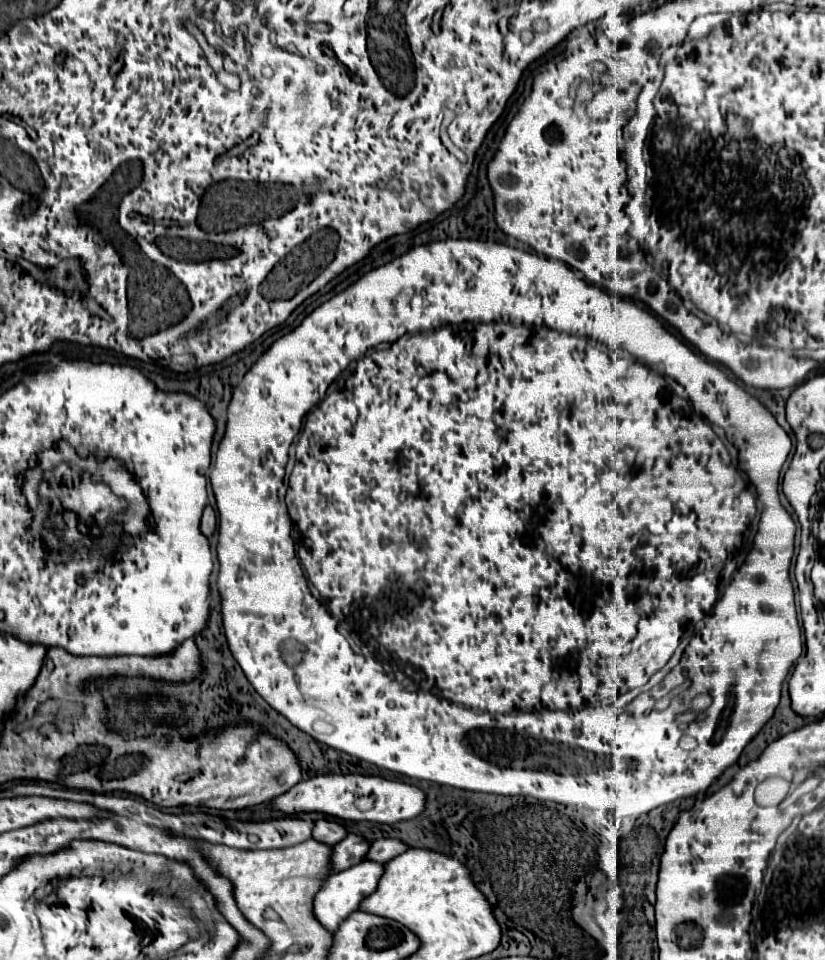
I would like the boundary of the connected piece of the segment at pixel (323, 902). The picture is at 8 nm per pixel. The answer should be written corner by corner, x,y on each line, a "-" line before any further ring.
362,860
360,864
348,868
348,870
342,870
342,872
336,872
332,876
332,880
328,880
324,884
324,890
320,892
320,896
314,898
314,914
316,918
322,922
322,926
326,926
328,930
334,930
356,910
360,910
360,904
362,900
368,896
368,894
374,894
378,884
380,884
380,878
384,876
384,870
386,870
386,864
384,862
372,862
372,860

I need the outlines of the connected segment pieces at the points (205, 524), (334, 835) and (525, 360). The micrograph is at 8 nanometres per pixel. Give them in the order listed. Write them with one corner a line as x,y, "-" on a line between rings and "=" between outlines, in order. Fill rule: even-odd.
208,504
208,506
204,508
204,516
202,516
202,532
204,532
206,536
212,536
214,530
216,530
216,512
214,512
214,508
=
320,818
314,826
314,838
324,844
338,844
346,836
348,836
348,830
340,822
334,822
328,818
=
449,238
449,239
447,239
447,240
440,240
440,242
428,242
428,244
422,244
422,246
416,246
416,248
412,248
412,250
408,250
408,252
406,252
406,254
402,254
402,256
398,256
398,258
394,258
394,260
392,260
392,262
388,262
388,264
384,264
384,266
378,266
378,268
374,268
374,270
370,270
370,272
368,272
368,274
364,274
364,276
362,276
362,278
360,278
360,280
358,280
358,282
354,282
354,284
352,284
352,286
348,286
348,288
346,288
346,290
344,290
344,292
340,292
340,294
336,294
336,296
334,296
334,298
330,298
330,300
328,300
328,302
324,302
324,304
320,304
320,306
318,306
318,308
316,308
316,310
314,310
314,312
312,312
312,314
308,314
308,316
306,316
306,318
304,318
304,320
302,320
302,324
300,324
300,326
298,326
298,328
294,328
294,330
292,330
292,332
288,332
288,334
286,334
286,336
282,336
282,338
278,338
278,340
276,340
276,342
274,342
274,344
272,344
272,346
270,346
270,348
268,348
268,350
266,350
266,352
264,352
264,354
262,354
262,356
260,356
260,358
258,358
258,360
256,360
256,362
254,362
254,364
252,364
252,368
250,368
250,370
248,370
248,372
246,372
246,376
244,376
244,378
242,378
242,382
240,382
240,384
238,384
238,386
236,386
236,390
234,390
234,396
232,396
232,402
230,402
230,406
228,406
228,411
227,411
227,424
226,424
226,431
225,431
225,435
224,435
224,438
222,438
222,442
220,442
220,448
218,448
218,454
216,454
216,462
214,462
214,468
212,468
212,472
210,472
210,482
212,482
212,490
214,490
214,496
216,496
216,504
218,504
218,512
220,512
220,526
218,526
218,562
219,562
219,573
218,573
218,590
220,590
220,594
222,594
222,618
224,618
224,630
226,630
226,638
228,638
228,646
230,646
230,650
232,650
232,654
234,654
234,658
236,658
236,662
238,662
238,664
240,664
240,666
242,666
242,670
244,670
244,674
246,674
246,678
248,678
248,680
250,680
250,684
252,684
252,686
254,686
254,688
256,688
256,692
258,692
258,694
260,694
260,696
262,696
262,698
264,698
264,700
266,700
266,702
268,702
268,704
270,704
270,706
274,706
274,710
278,710
278,712
280,712
280,714
284,714
284,716
286,716
286,718
288,718
288,720
290,720
290,722
292,722
292,724
294,724
294,726
298,726
298,728
300,728
300,730
304,730
304,732
306,732
306,734
310,734
310,736
312,736
312,738
316,738
316,740
318,740
318,742
324,742
324,744
328,744
328,746
332,746
332,748
336,748
336,750
342,750
342,752
346,752
346,754
350,754
350,756
356,756
356,758
360,758
360,760
366,760
366,762
370,762
370,764
376,764
376,766
378,766
378,768
386,768
386,770
392,770
392,772
398,772
398,774
404,774
404,776
408,776
408,778
418,778
418,780
428,780
428,782
436,782
436,784
444,784
444,786
454,786
454,788
462,788
462,790
470,790
470,792
488,792
488,794
504,794
504,796
518,796
518,794
522,794
522,796
532,796
532,798
536,798
536,799
535,799
535,803
537,803
537,804
542,804
542,805
543,805
543,806
544,806
544,802
541,802
541,801
540,801
540,800
552,800
552,802
560,802
560,804
568,804
568,806
582,806
582,808
590,808
590,810
606,810
606,812
614,812
614,814
616,814
616,816
618,816
618,818
622,818
622,816
640,816
640,814
644,814
644,812
650,812
650,810
652,810
652,808
656,808
656,806
662,806
662,804
670,804
670,802
674,802
674,800
678,800
678,798
686,798
686,796
694,796
694,794
696,794
696,792
700,792
700,790
706,790
706,788
708,788
708,786
710,786
710,784
712,784
712,782
714,782
714,780
716,780
716,778
718,778
718,776
720,776
720,774
722,774
722,772
724,772
724,770
726,770
726,768
728,768
728,766
732,766
732,764
734,764
734,762
736,762
736,760
738,760
738,756
740,756
740,752
742,752
742,750
744,750
744,746
746,746
746,744
748,744
748,742
750,742
750,740
752,740
752,738
754,738
754,736
756,736
756,734
758,734
758,732
760,732
760,728
762,728
762,726
764,726
764,724
766,724
766,722
768,722
768,720
770,720
770,718
772,718
772,714
774,714
774,710
776,710
776,706
778,706
778,702
780,702
780,688
782,688
782,682
784,682
784,678
786,678
786,676
788,676
788,672
790,672
790,668
792,668
792,664
794,664
794,662
796,662
796,658
798,658
798,656
800,656
800,654
802,654
802,629
801,629
801,626
800,626
800,623
799,623
799,620
798,620
798,616
796,616
796,604
794,604
794,588
792,588
792,582
790,582
790,574
788,574
788,572
790,572
790,562
792,562
792,556
794,556
794,534
796,534
796,524
794,524
794,520
792,520
792,518
790,518
790,514
788,514
788,512
786,512
786,510
784,510
784,506
782,506
782,504
780,504
780,496
778,496
778,478
780,478
780,470
782,470
782,464
784,464
784,462
786,462
786,458
788,458
788,452
790,452
790,448
792,448
792,442
790,442
790,436
788,436
788,433
787,433
787,432
786,432
786,430
784,430
784,428
782,428
782,426
780,426
780,424
778,424
778,422
776,422
776,418
774,418
774,416
772,416
772,414
770,414
770,412
768,412
768,410
766,410
766,408
764,408
764,406
762,406
762,404
760,404
760,402
758,402
758,400
756,400
756,398
754,398
754,396
750,396
750,394
748,394
748,392
746,392
746,390
744,390
744,388
742,388
742,386
738,386
738,384
736,384
736,382
732,382
732,380
730,380
730,378
728,378
728,376
726,376
726,374
724,374
724,372
722,372
722,370
720,370
720,368
718,368
718,366
714,366
714,364
710,364
710,362
708,362
708,360
704,360
704,358
702,358
702,356
700,356
700,354
696,354
696,352
694,352
694,350
692,350
692,348
690,348
690,346
686,346
686,344
684,344
684,342
682,342
682,340
678,340
678,338
676,338
676,336
674,336
674,334
670,334
670,332
668,332
668,330
666,330
666,328
664,328
664,326
662,326
662,324
660,324
660,322
658,322
658,318
654,318
654,316
652,316
652,314
650,314
650,312
646,312
646,310
644,310
644,308
640,308
640,306
638,306
638,304
634,304
634,302
630,302
630,300
624,300
624,298
622,298
622,296
616,296
616,294
608,294
608,292
604,292
604,290
600,290
600,288
598,288
598,286
590,286
590,284
586,284
586,282
584,282
584,280
580,280
580,278
576,278
576,274
574,274
574,272
572,272
572,270
570,270
570,268
568,268
568,266
566,266
566,264
562,264
562,262
560,262
560,260
550,260
550,258
548,258
548,257
546,257
546,256
542,256
542,255
538,255
538,254
536,254
536,252
534,252
534,251
533,251
533,250
532,250
532,249
531,249
531,248
530,248
530,246
528,246
528,247
529,247
529,249
528,249
528,252
524,252
524,250
518,250
518,248
512,248
512,246
509,246
509,245
507,245
507,244
505,244
505,243
502,243
502,242
498,242
498,241
490,241
490,240
480,240
480,239
463,239
463,238
457,238
457,239
453,239
453,238
-
664,374
666,374
666,376
670,376
670,378
674,378
674,380
676,380
676,382
678,382
678,384
682,384
682,386
684,386
684,388
686,388
686,392
688,392
688,396
690,396
690,400
692,400
692,406
694,406
694,410
696,410
696,412
698,412
698,414
700,414
700,416
704,416
704,418
706,418
706,420
708,420
708,422
710,422
710,424
716,424
716,426
722,426
722,428
724,428
724,432
726,432
726,438
730,438
730,442
732,442
732,444
734,444
734,446
736,446
736,448
738,448
738,468
740,468
740,470
742,470
742,472
744,472
744,474
746,474
746,476
748,476
748,480
750,480
750,484
752,484
752,486
754,486
754,488
756,488
756,494
758,494
758,500
760,500
760,502
762,502
762,516
760,516
760,524
758,524
758,532
756,532
756,536
754,536
754,542
752,542
752,550
750,550
750,552
748,552
748,554
756,554
756,582
760,582
760,590
764,590
764,594
760,594
760,602
756,602
756,618
748,618
748,622
740,622
740,626
736,626
736,634
732,634
732,638
724,638
724,646
720,646
720,650
716,650
716,654
714,654
714,642
712,642
712,638
710,638
710,636
708,636
708,624
706,624
706,620
704,620
704,622
702,622
702,624
700,624
700,626
698,626
698,632
696,632
696,636
694,636
694,640
690,640
690,644
688,644
688,646
686,646
686,650
684,650
684,654
682,654
682,660
680,660
680,666
678,666
678,668
676,668
676,670
672,670
672,671
671,671
671,672
670,672
670,673
669,673
669,674
668,674
668,675
667,675
667,676
666,676
666,677
665,677
665,679
666,679
666,680
665,680
665,681
664,681
664,682
663,682
663,683
660,683
660,684
659,684
659,686
661,686
661,687
666,687
666,694
669,694
669,693
671,693
671,692
672,692
672,702
670,702
670,706
668,706
668,708
666,708
666,710
656,710
656,708
655,708
655,704
654,704
654,705
653,705
653,704
651,704
651,702
649,702
649,701
648,701
648,702
643,702
643,703
640,703
640,702
639,702
639,696
638,696
638,695
639,695
639,694
641,694
641,693
642,693
642,692
643,692
643,691
640,691
640,688
642,688
642,687
643,687
643,686
644,686
644,685
645,685
645,684
646,684
646,683
647,683
647,682
648,682
648,681
649,681
649,679
650,679
650,678
651,678
651,676
652,676
652,675
653,675
653,674
655,674
655,673
656,673
656,672
657,672
657,671
659,671
659,670
660,670
660,669
662,669
662,668
663,668
663,667
664,667
664,666
665,666
665,665
666,665
666,662
668,662
668,660
670,660
670,656
672,656
672,654
674,654
674,650
676,650
676,648
678,648
678,644
680,644
680,638
682,638
682,636
684,636
684,632
686,632
686,630
694,630
694,626
696,626
696,624
698,624
698,622
700,622
700,620
702,620
702,618
704,618
704,616
706,616
706,612
710,612
710,610
712,610
712,606
714,606
714,602
716,602
716,598
718,598
718,586
720,586
720,580
722,580
722,574
724,574
724,568
726,568
726,566
728,566
728,564
732,564
732,550
736,550
736,554
738,554
738,550
740,550
740,548
742,548
742,544
744,544
744,532
746,532
746,530
748,530
748,526
750,526
750,522
752,522
752,518
754,518
754,514
756,514
756,498
752,498
752,490
748,490
748,482
744,482
744,478
740,478
740,472
738,472
738,470
736,470
736,466
734,466
734,464
732,464
732,460
730,460
730,456
728,456
728,450
726,450
726,448
724,448
724,444
722,444
722,440
720,440
720,438
718,438
718,436
716,436
716,434
714,434
714,430
712,430
712,428
710,428
710,426
708,426
708,424
706,424
706,422
704,422
704,418
700,418
700,416
698,416
698,414
696,414
696,412
694,412
694,410
692,410
692,406
690,406
690,402
684,402
684,406
680,406
680,396
676,396
676,394
672,394
672,388
670,388
670,386
668,386
668,382
666,382
666,380
664,380
-
304,420
306,420
306,426
303,426
303,430
302,430
302,432
301,432
301,436
300,436
300,439
299,439
299,442
298,442
298,444
297,444
297,446
296,446
296,464
295,464
295,466
294,466
294,470
292,470
292,474
290,474
290,480
288,480
288,489
287,489
287,492
286,492
286,496
285,496
285,502
284,502
284,474
286,474
286,462
288,462
288,448
290,448
290,444
292,444
292,440
294,440
294,438
296,438
296,434
298,434
298,432
300,432
300,428
302,428
302,422
304,422
-
292,524
294,524
294,532
296,532
296,542
298,542
298,556
296,556
296,550
294,550
294,540
292,540
-
300,562
302,562
302,564
306,564
306,568
308,568
308,578
310,578
310,580
312,580
312,584
314,584
314,586
316,586
316,588
318,588
318,592
320,592
320,596
322,596
322,600
324,600
324,606
326,606
326,608
324,608
324,606
322,606
322,604
320,604
320,602
318,602
318,600
316,600
316,598
314,598
314,596
312,596
312,592
310,592
310,588
308,588
308,580
306,580
306,576
304,576
304,570
302,570
302,566
300,566
-
254,606
256,606
256,610
258,610
258,616
256,616
256,618
252,618
252,612
250,612
250,608
254,608
-
350,646
352,646
352,648
360,648
360,654
368,654
368,652
370,652
370,656
372,656
372,658
374,658
374,659
371,659
371,660
366,660
366,659
365,659
365,657
364,657
364,656
360,656
360,654
356,654
356,652
354,652
354,650
352,650
352,648
350,648
-
402,684
404,684
404,686
408,686
408,688
416,688
416,690
422,690
422,692
408,692
408,690
404,690
404,688
402,688
-
436,688
438,688
438,690
440,690
440,692
446,692
446,690
448,690
448,694
454,694
454,702
448,702
448,700
446,700
446,698
438,698
438,696
434,696
434,694
424,694
424,692
432,692
432,690
436,690
-
696,690
708,690
708,694
710,694
710,696
712,696
712,700
714,700
714,702
712,702
712,704
710,704
710,708
708,708
708,710
704,710
704,712
700,712
700,714
692,714
692,716
678,716
678,714
682,714
682,702
690,702
690,700
692,700
692,698
690,698
690,696
692,696
692,694
696,694
-
616,694
618,694
618,696
617,696
617,697
616,697
616,698
615,698
615,699
614,699
614,701
613,701
613,703
614,703
614,705
615,705
615,706
614,706
614,708
612,708
612,712
611,712
611,709
610,709
610,708
608,708
608,706
606,706
606,704
604,704
604,700
608,700
608,698
614,698
614,696
616,696
-
314,720
324,720
324,722
328,722
328,724
332,724
332,726
334,726
334,732
332,732
332,734
320,734
320,732
316,732
316,730
314,730
-
684,734
688,734
688,736
692,736
692,738
696,738
696,750
684,750
684,748
680,748
680,738
682,738
682,736
684,736

